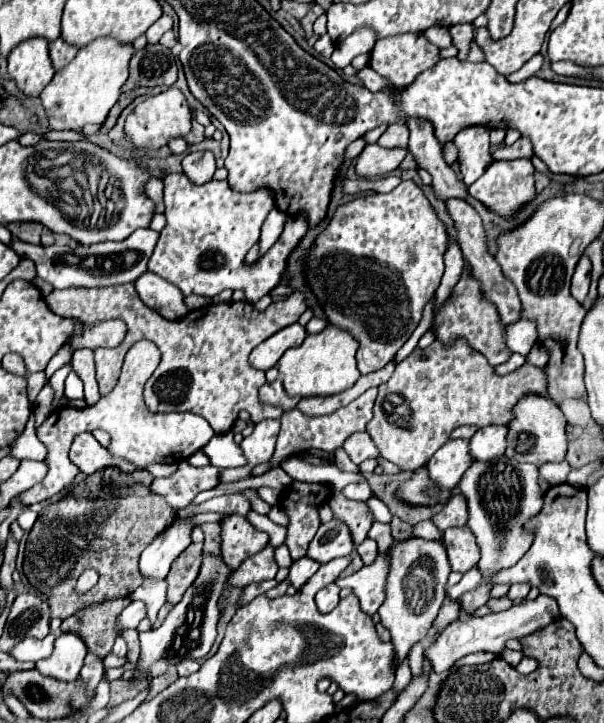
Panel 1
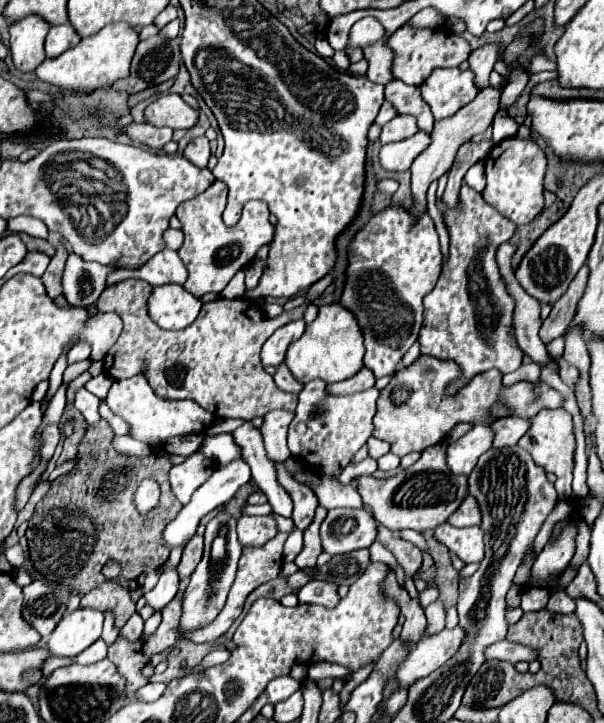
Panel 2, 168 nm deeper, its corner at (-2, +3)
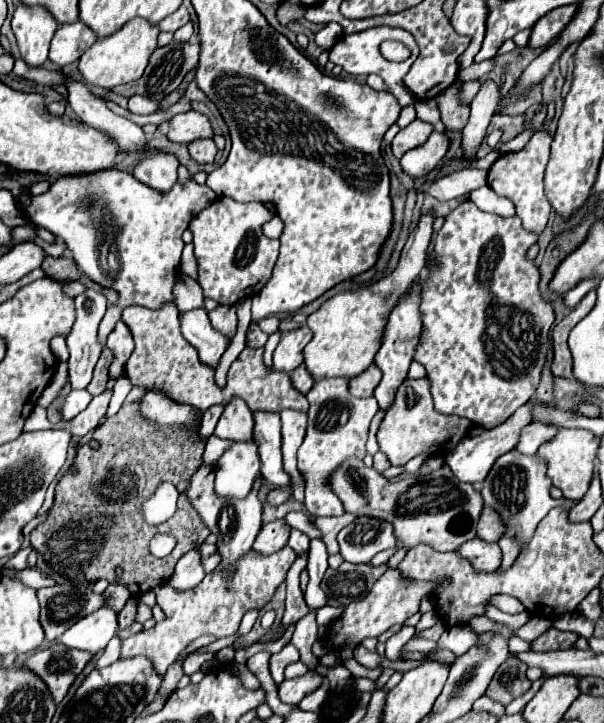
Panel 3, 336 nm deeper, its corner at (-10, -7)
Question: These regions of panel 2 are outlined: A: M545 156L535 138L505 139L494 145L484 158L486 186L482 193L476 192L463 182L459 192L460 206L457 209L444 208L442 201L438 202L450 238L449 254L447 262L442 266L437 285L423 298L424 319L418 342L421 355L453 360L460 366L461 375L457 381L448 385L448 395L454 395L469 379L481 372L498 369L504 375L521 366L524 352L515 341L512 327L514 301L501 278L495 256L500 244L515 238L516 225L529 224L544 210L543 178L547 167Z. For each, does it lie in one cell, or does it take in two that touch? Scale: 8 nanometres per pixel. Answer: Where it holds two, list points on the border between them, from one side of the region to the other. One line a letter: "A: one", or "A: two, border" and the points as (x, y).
A: two, border (482, 193), (481, 196), (488, 203), (516, 224)

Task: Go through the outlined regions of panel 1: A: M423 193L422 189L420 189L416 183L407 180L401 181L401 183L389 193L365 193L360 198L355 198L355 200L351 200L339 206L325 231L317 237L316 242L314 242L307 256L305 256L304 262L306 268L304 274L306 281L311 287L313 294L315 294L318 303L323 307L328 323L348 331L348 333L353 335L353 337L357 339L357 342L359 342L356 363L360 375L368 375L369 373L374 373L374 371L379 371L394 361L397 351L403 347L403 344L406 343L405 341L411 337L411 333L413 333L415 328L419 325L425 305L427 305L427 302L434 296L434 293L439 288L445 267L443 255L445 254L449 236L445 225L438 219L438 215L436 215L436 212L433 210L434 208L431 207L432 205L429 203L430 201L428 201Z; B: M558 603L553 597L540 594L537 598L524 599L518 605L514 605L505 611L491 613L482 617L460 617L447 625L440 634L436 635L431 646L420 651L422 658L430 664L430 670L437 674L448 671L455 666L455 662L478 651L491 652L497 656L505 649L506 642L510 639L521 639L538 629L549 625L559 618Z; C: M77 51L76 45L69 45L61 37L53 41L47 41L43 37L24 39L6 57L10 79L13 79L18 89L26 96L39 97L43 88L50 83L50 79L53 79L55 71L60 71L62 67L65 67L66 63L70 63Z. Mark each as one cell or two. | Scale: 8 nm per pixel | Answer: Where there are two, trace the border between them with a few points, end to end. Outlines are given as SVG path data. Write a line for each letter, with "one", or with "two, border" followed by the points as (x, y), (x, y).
A: one
B: one
C: two, border (50, 41), (47, 50), (48, 57), (55, 70)

